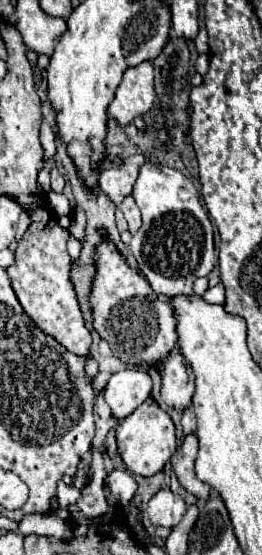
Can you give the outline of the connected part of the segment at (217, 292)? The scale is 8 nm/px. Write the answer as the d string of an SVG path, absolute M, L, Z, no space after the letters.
M218 283L216 287L210 287L210 289L202 295L202 299L204 299L206 303L210 303L210 305L222 305L222 303L224 303L224 289L222 289L222 285Z

